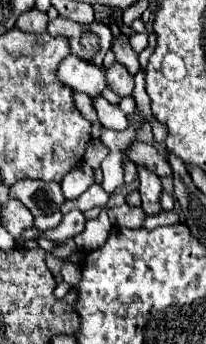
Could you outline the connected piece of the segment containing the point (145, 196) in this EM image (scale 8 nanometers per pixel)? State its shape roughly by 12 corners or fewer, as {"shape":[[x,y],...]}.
{"shape":[[140,169],[146,217],[162,213],[158,175]]}

